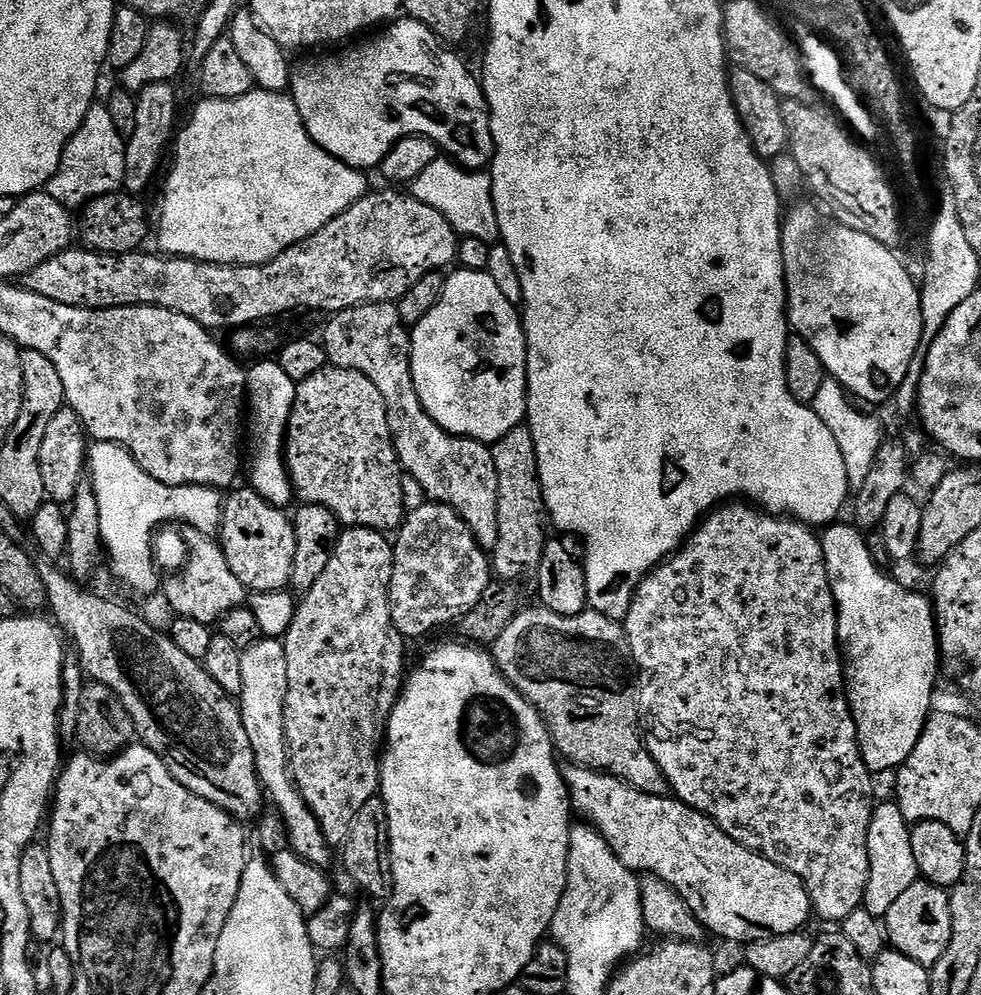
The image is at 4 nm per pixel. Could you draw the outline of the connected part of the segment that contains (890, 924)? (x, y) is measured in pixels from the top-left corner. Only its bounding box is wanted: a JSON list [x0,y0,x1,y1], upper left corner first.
[882,878,952,970]

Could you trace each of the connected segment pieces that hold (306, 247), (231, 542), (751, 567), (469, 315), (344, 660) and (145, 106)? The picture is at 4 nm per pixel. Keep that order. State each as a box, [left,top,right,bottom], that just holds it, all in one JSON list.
[[22,190,458,330],[218,486,296,593],[622,502,874,922],[410,267,528,446],[282,527,406,846],[122,81,177,194]]

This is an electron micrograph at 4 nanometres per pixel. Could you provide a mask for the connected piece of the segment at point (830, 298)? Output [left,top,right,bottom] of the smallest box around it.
[780,204,922,404]

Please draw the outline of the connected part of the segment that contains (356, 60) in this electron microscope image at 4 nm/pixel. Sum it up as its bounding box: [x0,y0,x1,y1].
[290,18,496,170]

